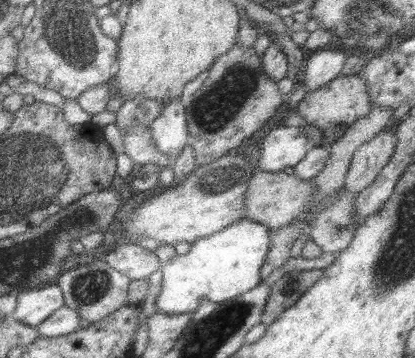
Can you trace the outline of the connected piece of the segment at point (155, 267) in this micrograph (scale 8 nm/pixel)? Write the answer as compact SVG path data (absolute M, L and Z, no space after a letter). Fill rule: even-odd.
M119 243L105 259L112 268L128 275L132 281L148 279L152 273L162 271L164 267L154 251L134 244Z

